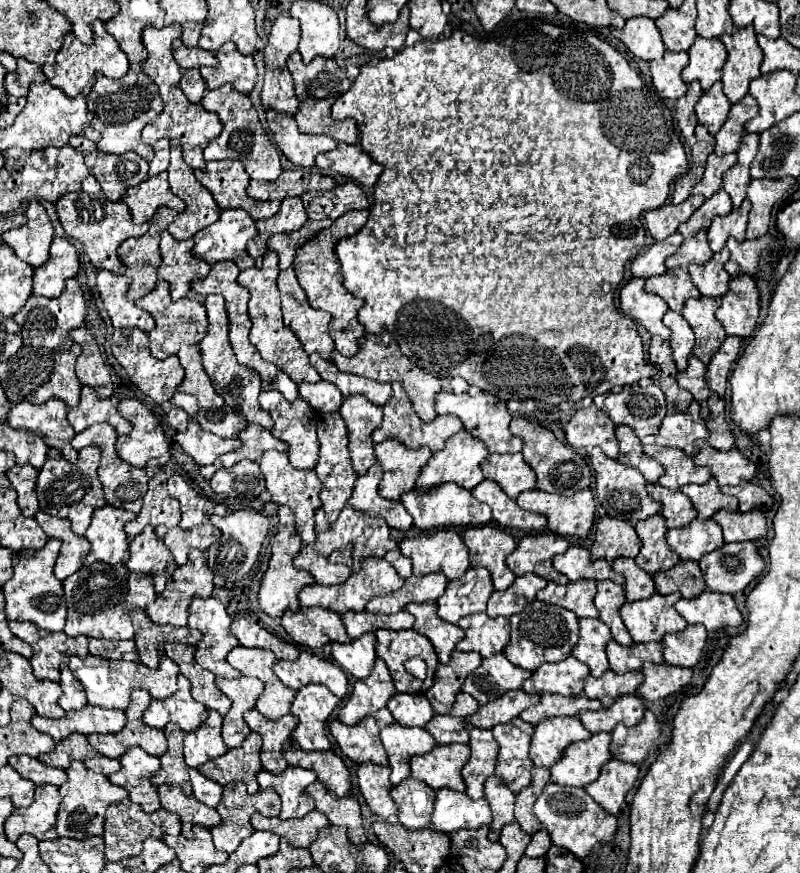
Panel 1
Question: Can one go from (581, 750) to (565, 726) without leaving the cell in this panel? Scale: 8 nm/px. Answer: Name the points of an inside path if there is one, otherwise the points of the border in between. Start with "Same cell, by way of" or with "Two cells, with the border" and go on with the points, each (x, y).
Two cells, with the border (550, 768), (560, 761), (564, 751), (572, 743), (590, 739), (593, 734)

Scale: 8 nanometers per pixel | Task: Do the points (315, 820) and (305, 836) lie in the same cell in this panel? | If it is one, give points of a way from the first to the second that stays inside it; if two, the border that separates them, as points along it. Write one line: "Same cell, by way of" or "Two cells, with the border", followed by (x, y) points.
Same cell, by way of (306, 827)

